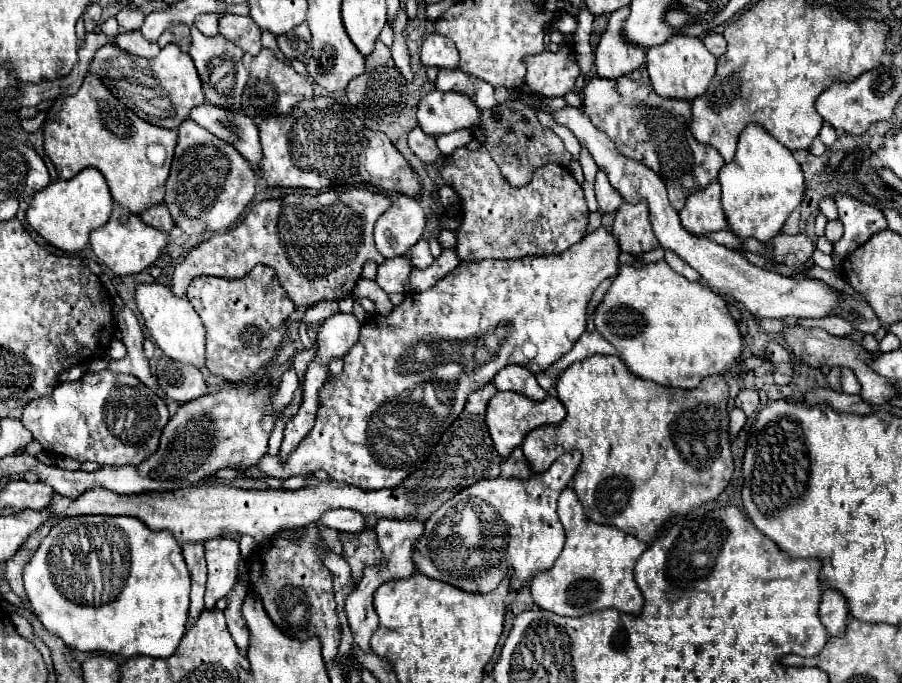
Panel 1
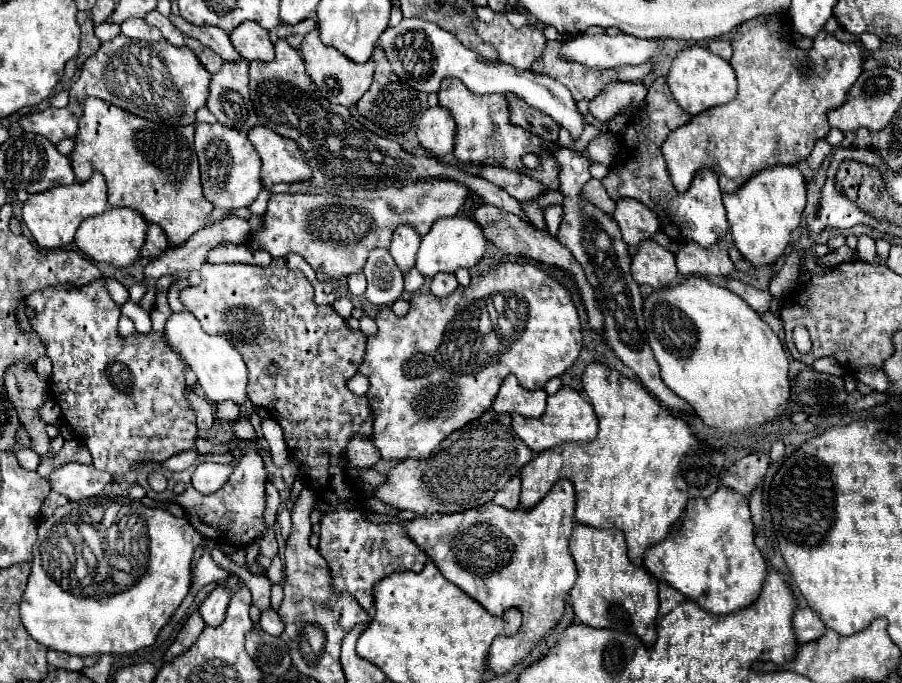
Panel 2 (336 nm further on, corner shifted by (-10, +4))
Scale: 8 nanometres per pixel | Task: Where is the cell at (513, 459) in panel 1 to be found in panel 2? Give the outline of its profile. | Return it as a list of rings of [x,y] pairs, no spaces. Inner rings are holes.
[[[512,478],[492,500],[498,506],[504,508],[518,508],[520,506],[520,478]]]

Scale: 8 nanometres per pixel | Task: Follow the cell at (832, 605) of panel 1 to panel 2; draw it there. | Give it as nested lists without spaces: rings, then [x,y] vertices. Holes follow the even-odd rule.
[[[800,608],[794,616],[794,630],[798,640],[804,642],[812,642],[818,640],[820,636],[824,636],[826,632],[826,624],[820,622],[820,616],[812,610],[812,608]]]

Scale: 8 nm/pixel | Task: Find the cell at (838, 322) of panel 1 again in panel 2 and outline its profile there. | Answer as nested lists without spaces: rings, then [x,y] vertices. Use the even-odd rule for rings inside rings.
[[[724,238],[710,248],[702,248],[696,242],[684,242],[676,254],[676,266],[682,276],[728,276],[734,272],[734,262],[728,256]]]

